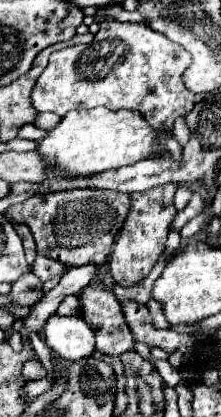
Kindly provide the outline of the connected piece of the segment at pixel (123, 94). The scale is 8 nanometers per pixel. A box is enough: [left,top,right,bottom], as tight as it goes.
[31,20,195,132]

